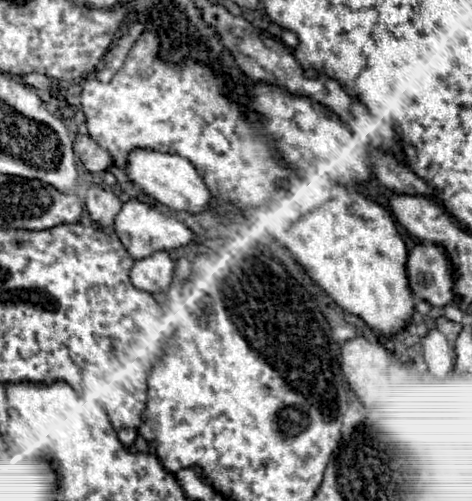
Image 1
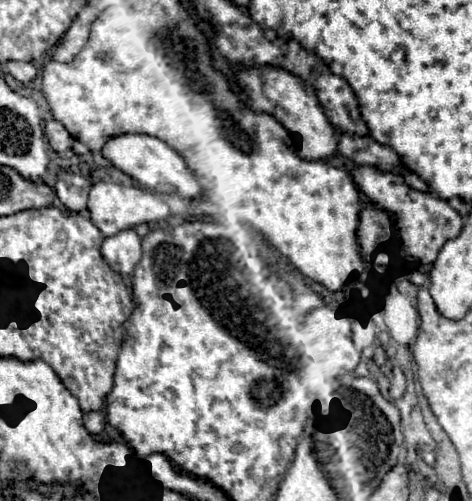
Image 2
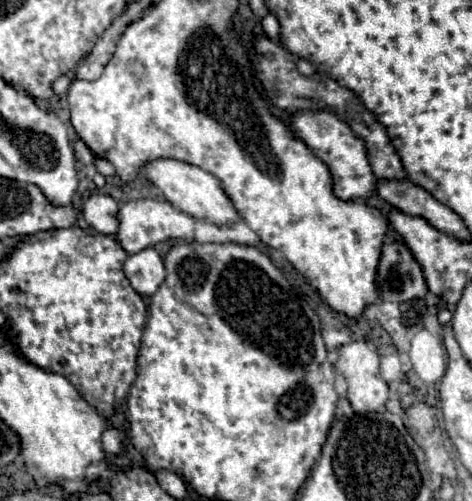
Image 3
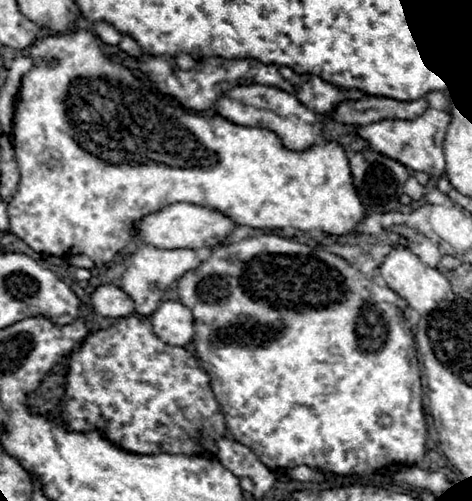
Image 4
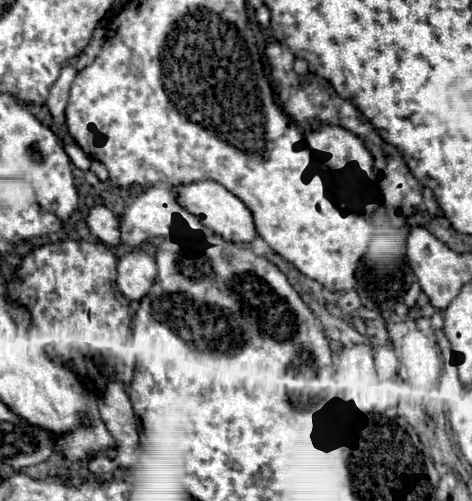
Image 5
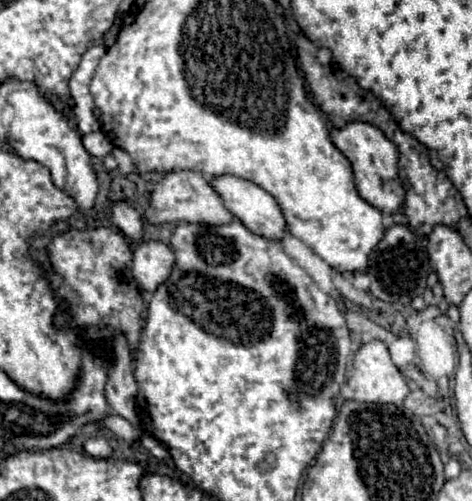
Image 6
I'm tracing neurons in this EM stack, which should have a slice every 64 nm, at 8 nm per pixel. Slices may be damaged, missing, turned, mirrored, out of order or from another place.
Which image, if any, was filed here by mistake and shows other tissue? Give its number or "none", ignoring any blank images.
none

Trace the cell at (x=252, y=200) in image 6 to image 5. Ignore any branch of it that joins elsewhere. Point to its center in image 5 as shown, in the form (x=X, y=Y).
(x=224, y=213)

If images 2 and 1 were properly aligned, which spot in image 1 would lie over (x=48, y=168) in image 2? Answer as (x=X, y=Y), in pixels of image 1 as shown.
(x=80, y=188)

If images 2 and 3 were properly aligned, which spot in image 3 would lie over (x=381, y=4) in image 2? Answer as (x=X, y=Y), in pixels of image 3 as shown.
(x=415, y=39)

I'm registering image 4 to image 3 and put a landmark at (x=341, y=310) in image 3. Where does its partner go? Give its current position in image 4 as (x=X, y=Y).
(x=356, y=238)

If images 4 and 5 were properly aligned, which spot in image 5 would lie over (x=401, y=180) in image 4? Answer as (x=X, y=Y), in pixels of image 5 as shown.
(x=406, y=289)

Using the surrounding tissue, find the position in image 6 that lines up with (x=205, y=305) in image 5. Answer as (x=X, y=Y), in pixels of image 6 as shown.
(x=223, y=293)

